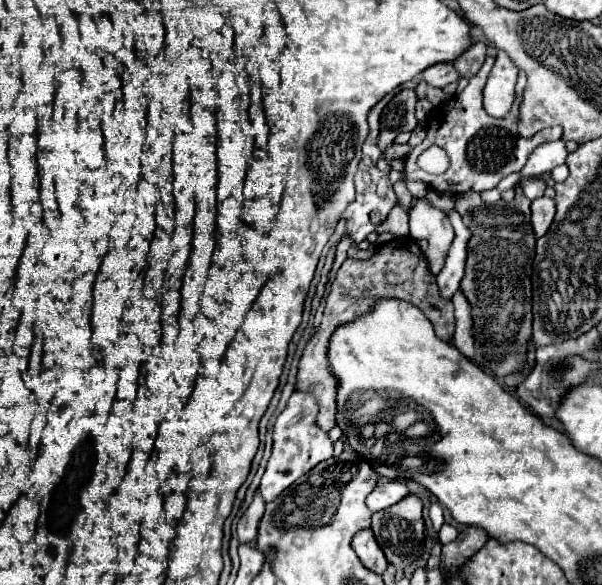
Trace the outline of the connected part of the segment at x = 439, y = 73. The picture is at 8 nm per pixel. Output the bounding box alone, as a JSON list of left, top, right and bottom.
[423,63,459,89]

